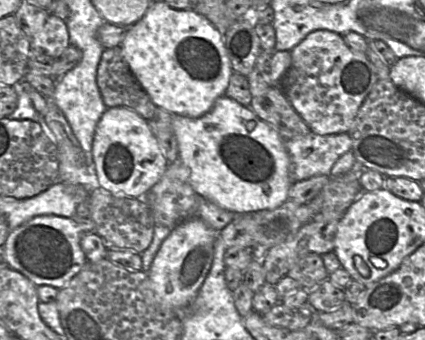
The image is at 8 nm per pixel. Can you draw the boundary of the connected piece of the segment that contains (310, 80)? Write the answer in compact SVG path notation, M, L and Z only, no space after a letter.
M328 30L309 33L290 53L291 64L279 87L294 110L318 135L347 133L367 95L379 80L374 65L366 54L351 50L342 35Z

